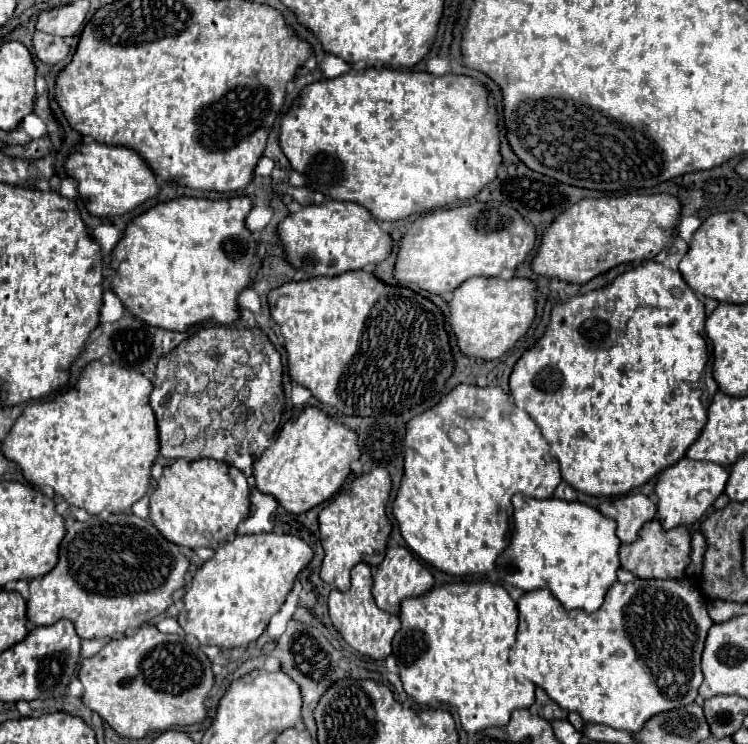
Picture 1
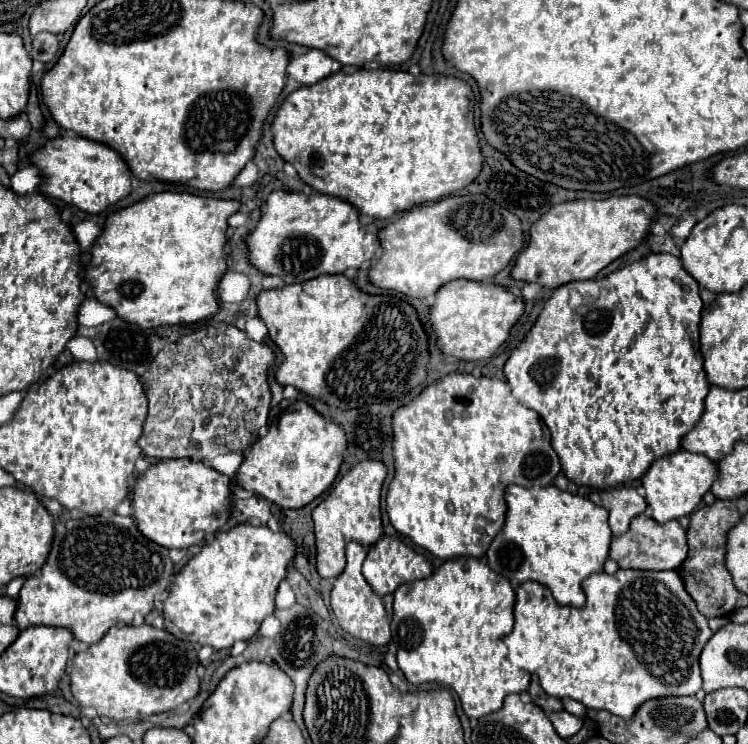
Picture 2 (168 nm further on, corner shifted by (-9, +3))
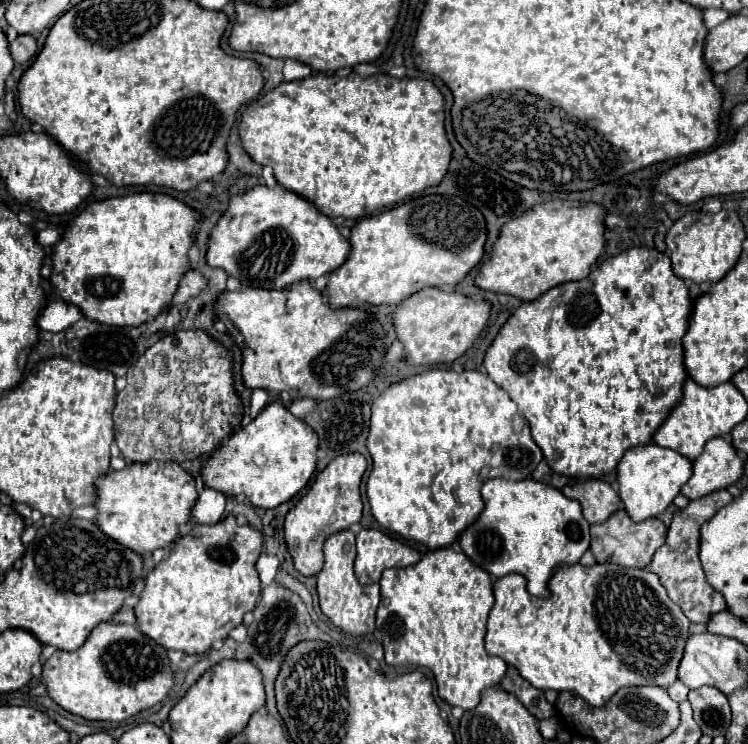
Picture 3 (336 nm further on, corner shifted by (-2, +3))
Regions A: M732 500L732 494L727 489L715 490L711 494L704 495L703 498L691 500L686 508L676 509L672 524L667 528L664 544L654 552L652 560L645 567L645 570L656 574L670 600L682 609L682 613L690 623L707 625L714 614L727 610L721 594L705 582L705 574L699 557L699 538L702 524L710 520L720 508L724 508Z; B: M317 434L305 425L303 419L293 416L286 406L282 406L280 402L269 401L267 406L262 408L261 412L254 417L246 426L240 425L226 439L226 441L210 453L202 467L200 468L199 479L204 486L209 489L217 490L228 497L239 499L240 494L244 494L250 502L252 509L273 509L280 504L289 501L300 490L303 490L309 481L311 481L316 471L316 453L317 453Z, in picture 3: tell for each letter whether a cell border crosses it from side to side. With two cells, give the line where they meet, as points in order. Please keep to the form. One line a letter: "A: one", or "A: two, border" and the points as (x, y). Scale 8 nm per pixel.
A: one
B: one

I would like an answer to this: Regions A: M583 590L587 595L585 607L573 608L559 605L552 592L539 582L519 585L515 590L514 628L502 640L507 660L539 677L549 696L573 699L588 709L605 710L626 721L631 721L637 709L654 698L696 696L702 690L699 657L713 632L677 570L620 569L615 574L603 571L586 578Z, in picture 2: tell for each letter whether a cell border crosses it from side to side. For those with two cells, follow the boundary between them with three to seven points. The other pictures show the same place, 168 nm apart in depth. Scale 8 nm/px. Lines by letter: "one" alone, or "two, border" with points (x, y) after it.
A: one

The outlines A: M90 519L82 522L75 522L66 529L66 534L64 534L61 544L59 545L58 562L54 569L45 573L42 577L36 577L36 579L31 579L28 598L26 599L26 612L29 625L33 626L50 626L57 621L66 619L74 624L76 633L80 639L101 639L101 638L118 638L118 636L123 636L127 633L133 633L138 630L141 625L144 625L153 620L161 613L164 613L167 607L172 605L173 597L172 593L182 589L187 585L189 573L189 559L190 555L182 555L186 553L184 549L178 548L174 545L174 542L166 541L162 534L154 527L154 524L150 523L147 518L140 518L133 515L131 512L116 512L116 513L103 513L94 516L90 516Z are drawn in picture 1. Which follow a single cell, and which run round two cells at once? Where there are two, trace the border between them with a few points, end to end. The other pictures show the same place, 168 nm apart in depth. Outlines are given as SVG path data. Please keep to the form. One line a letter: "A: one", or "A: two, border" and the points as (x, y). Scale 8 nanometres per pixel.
A: one

